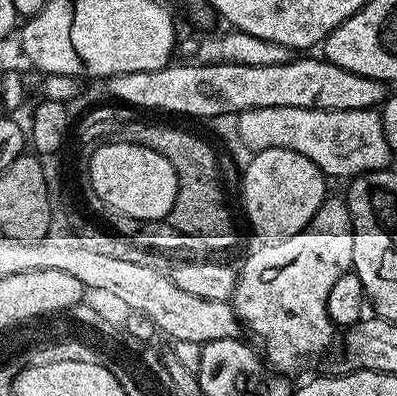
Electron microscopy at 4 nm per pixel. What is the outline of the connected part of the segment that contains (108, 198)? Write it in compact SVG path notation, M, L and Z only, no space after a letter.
M123 141L100 146L92 155L89 175L96 195L106 204L124 215L132 215L138 221L161 221L169 218L180 190L176 171L164 155L143 145L129 145Z

